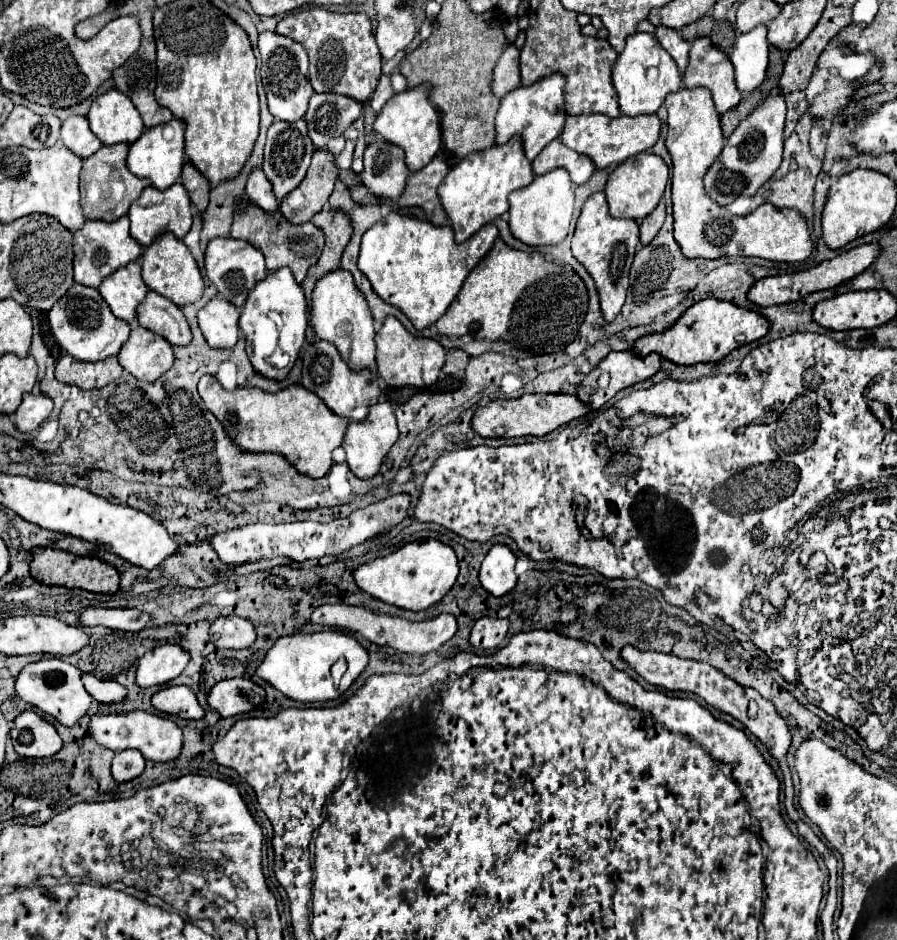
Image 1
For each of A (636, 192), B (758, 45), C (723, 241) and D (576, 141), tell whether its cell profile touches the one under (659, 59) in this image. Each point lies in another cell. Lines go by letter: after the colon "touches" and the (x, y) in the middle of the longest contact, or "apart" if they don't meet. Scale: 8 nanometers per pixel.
A: apart
B: apart
C: touches (671, 92)
D: touches (637, 115)

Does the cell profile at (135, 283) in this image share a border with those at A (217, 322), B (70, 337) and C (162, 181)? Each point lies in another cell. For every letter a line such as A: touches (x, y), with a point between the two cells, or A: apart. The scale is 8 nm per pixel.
A: apart
B: touches (110, 308)
C: apart

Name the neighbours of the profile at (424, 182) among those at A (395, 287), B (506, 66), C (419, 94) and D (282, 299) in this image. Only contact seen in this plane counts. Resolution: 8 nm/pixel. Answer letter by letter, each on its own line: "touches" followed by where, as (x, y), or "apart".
A: touches (434, 223)
B: apart
C: touches (426, 164)
D: apart

